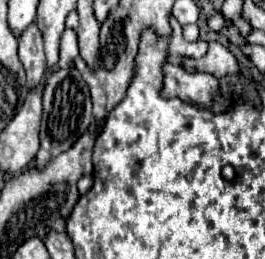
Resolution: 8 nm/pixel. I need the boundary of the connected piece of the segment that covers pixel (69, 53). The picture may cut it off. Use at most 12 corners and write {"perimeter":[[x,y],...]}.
{"perimeter":[[72,28],[62,32],[60,68],[74,64],[78,40]]}

